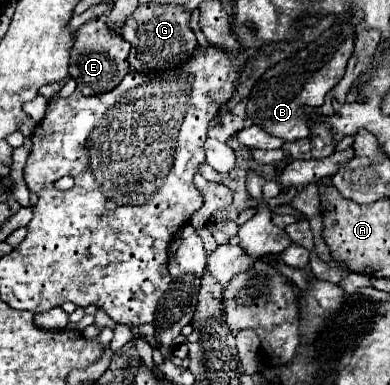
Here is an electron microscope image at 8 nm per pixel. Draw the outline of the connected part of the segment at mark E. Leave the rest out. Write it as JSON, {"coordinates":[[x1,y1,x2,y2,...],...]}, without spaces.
{"coordinates":[[93,18,77,30,77,38,71,48,69,76,77,82,77,90,87,96,109,92,129,72,127,56,129,56,129,42,125,42,123,36,117,34,107,22,103,22,101,18]]}

